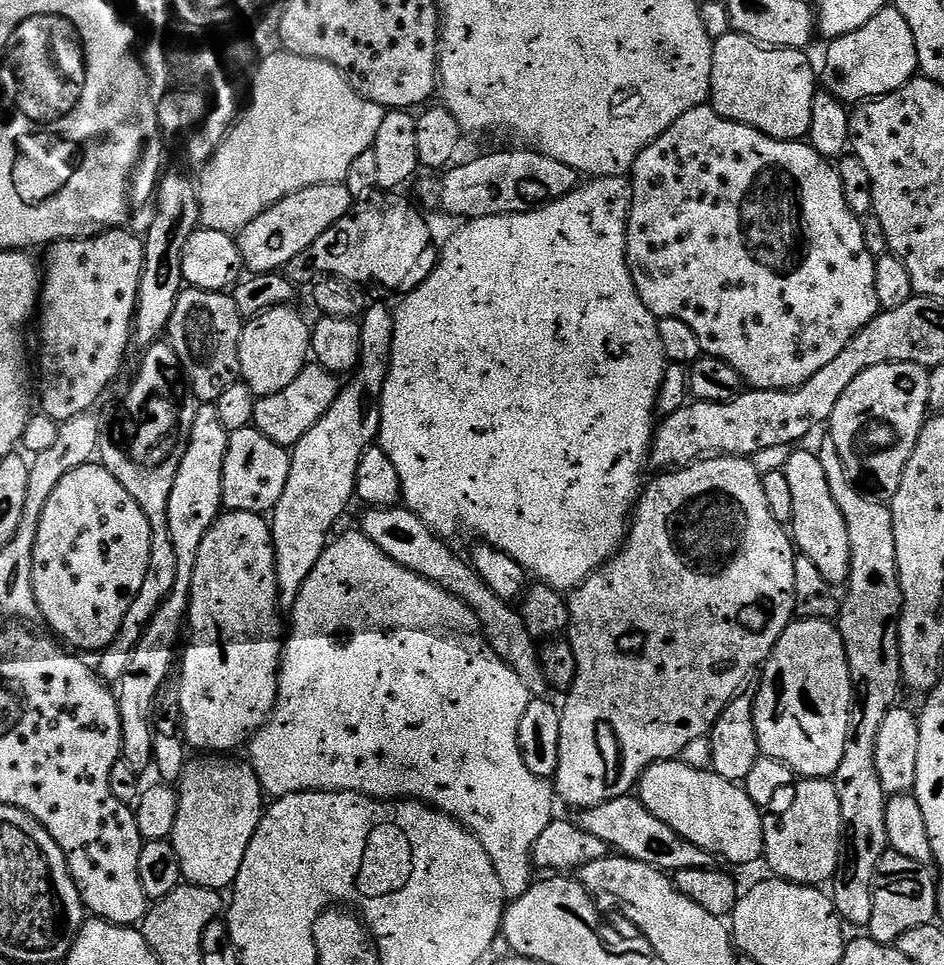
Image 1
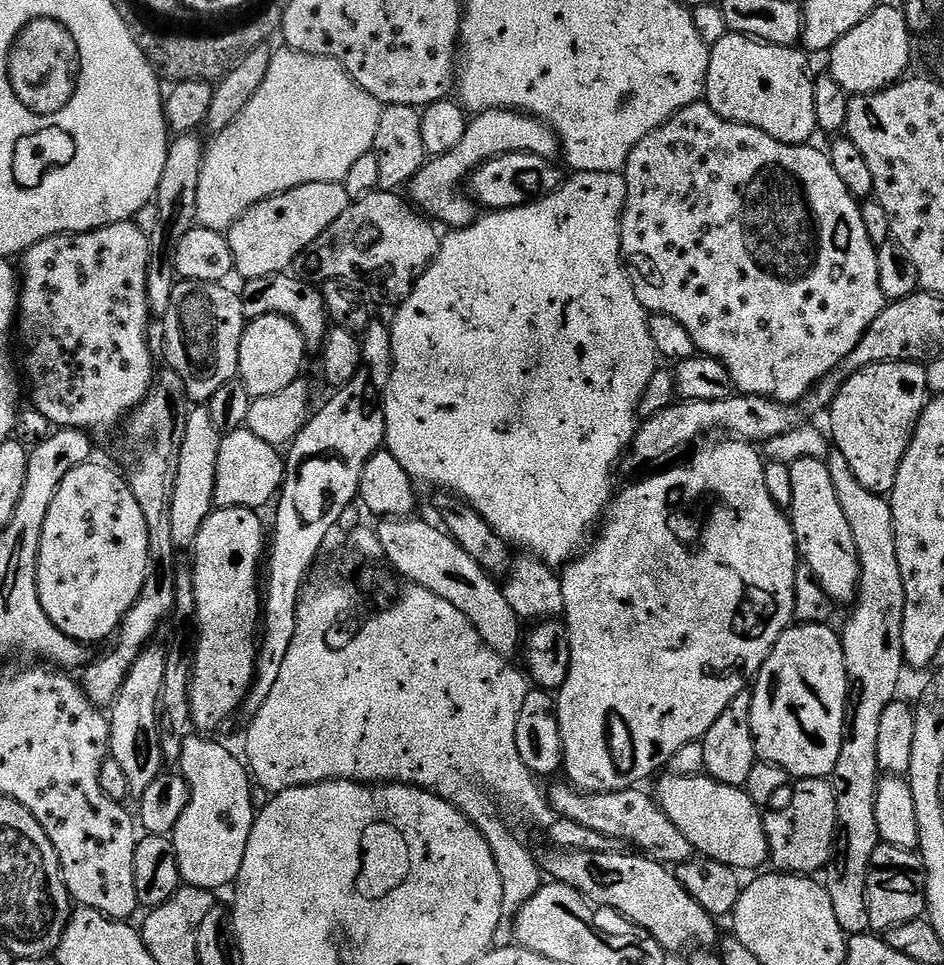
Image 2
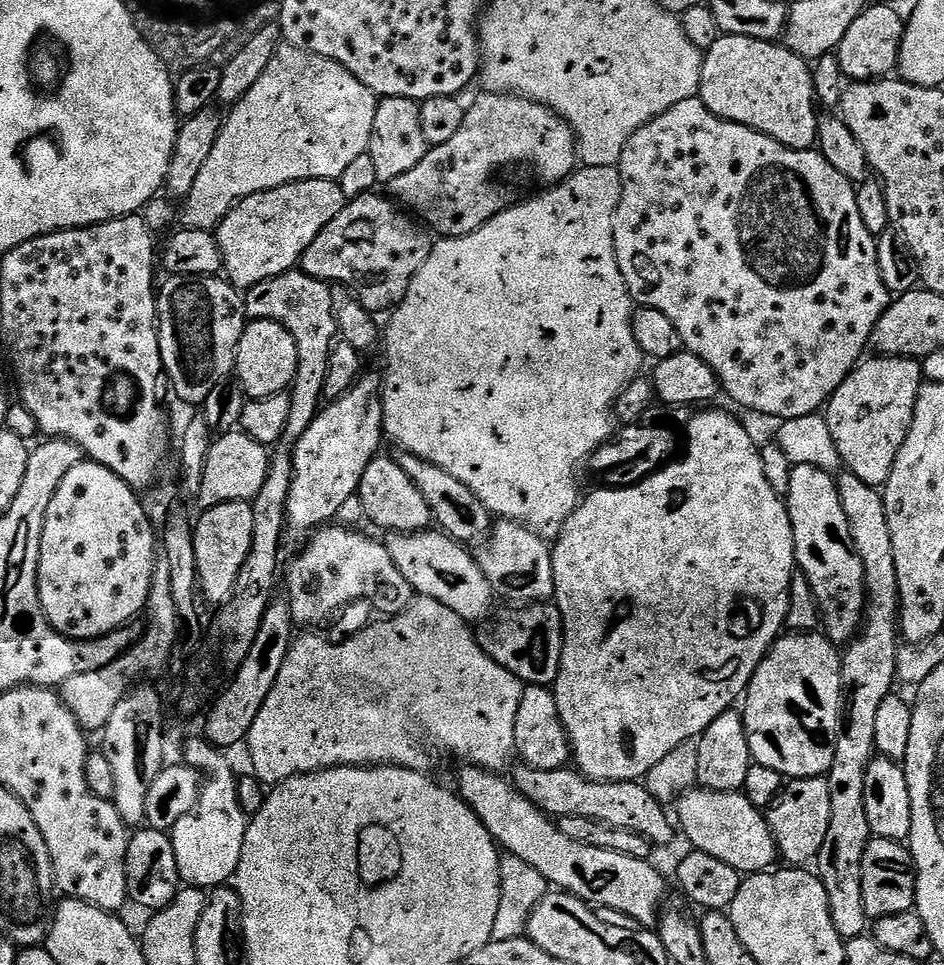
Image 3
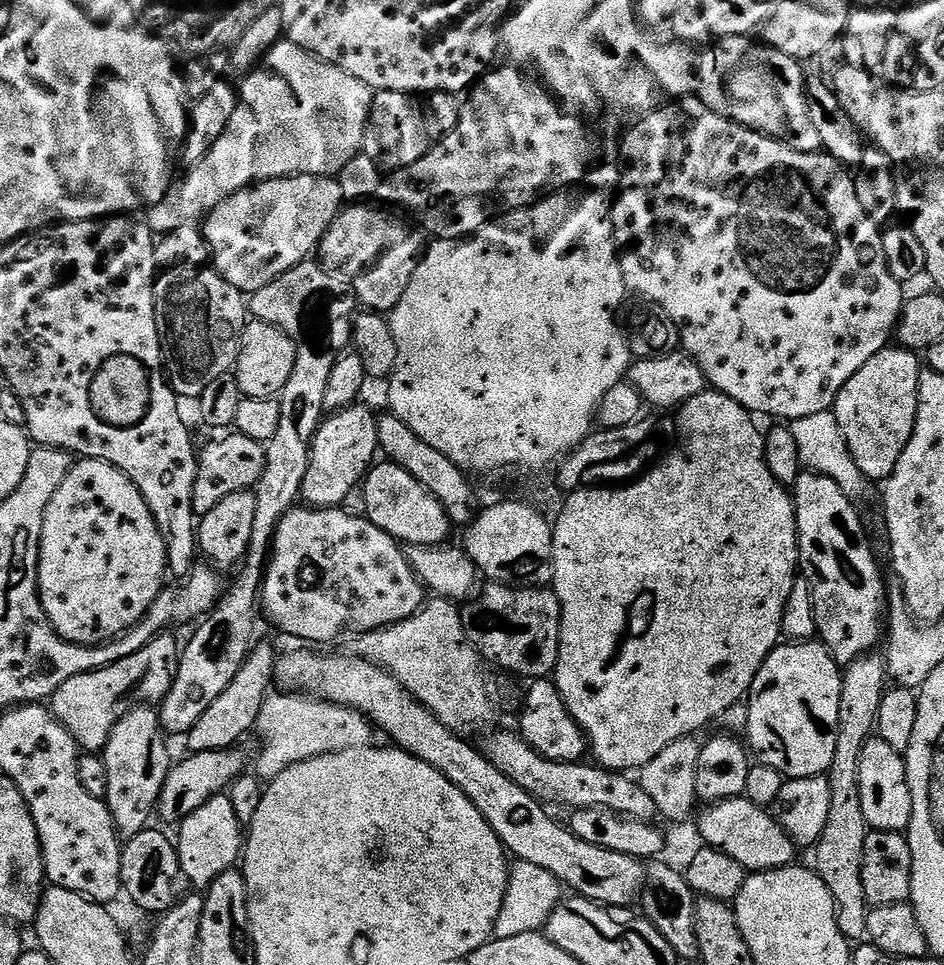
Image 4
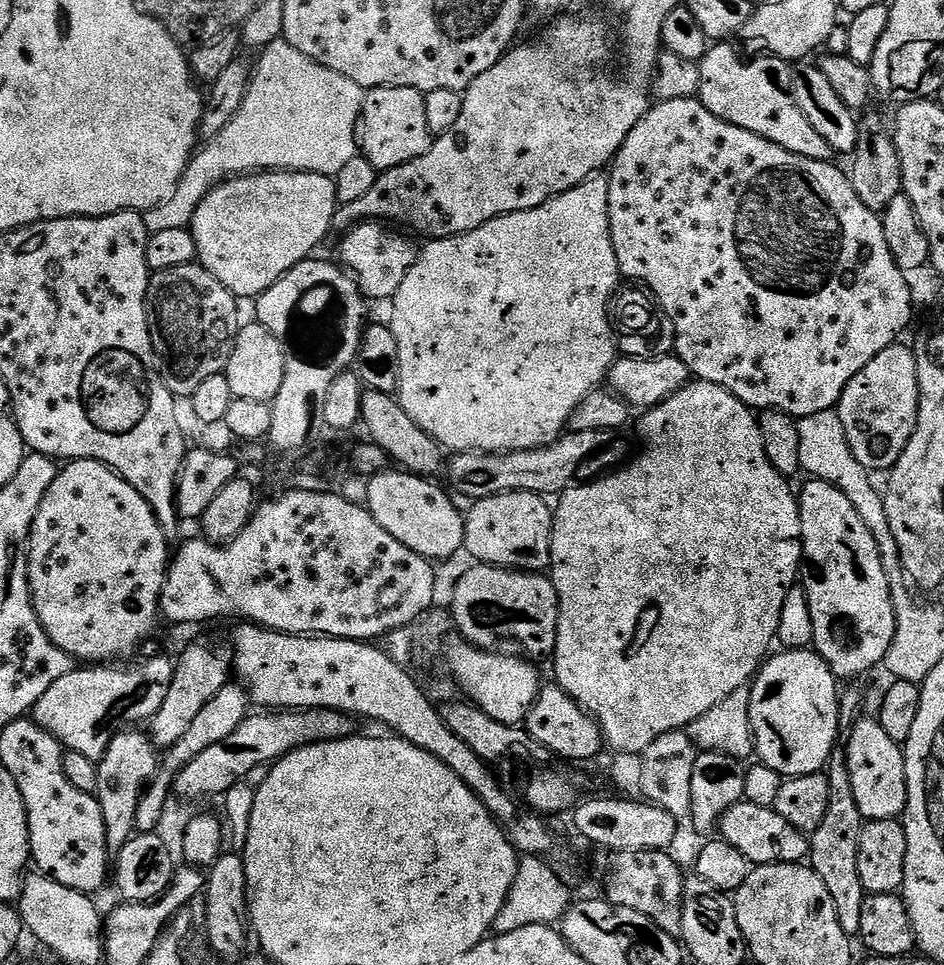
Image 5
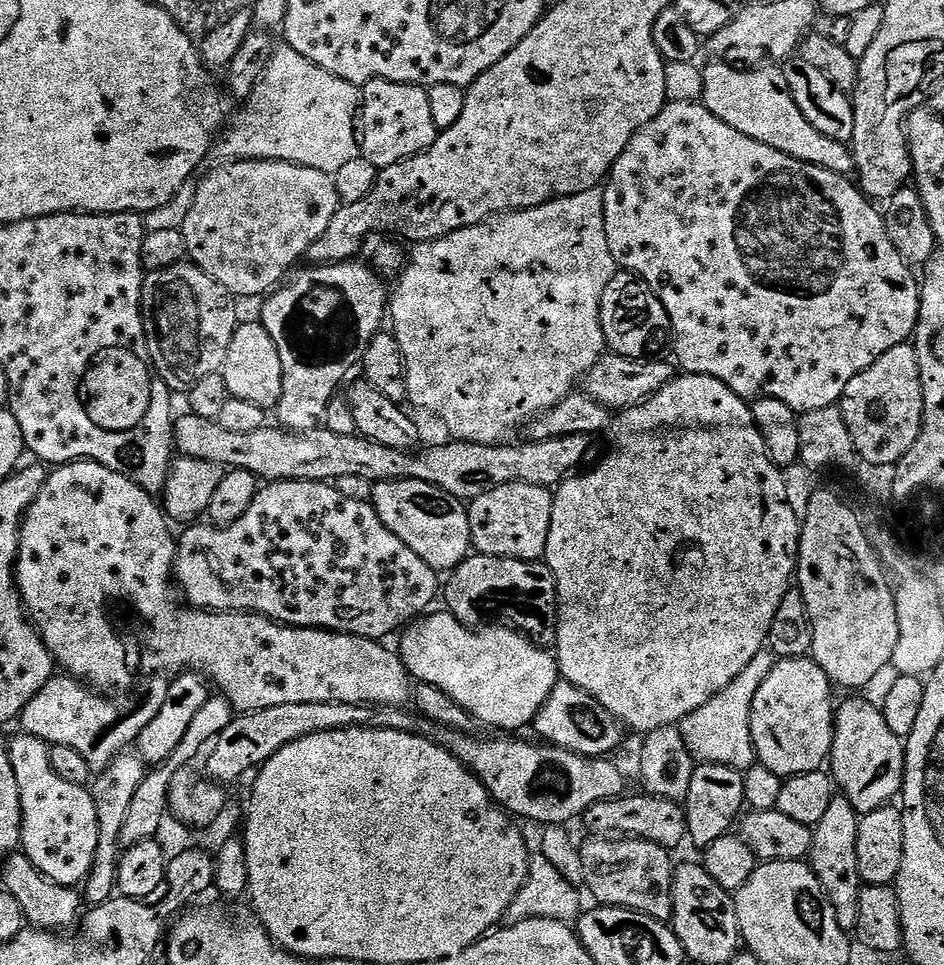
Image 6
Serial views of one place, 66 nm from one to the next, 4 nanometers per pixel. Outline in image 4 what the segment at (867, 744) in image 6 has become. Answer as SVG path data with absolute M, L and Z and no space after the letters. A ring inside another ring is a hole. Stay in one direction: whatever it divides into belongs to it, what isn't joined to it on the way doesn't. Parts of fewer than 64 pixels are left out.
M873 738L862 746L862 758L858 762L858 786L862 794L862 814L866 814L869 829L878 832L904 832L912 817L912 795L908 785L908 765L905 757L890 742Z

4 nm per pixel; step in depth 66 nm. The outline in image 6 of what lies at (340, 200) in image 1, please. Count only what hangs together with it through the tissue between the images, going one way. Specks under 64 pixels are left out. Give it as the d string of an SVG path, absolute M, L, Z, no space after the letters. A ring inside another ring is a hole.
M233 160L225 165L225 168L214 169L201 184L195 185L196 193L182 225L188 251L187 259L191 263L197 264L206 274L210 274L210 278L214 278L227 292L232 293L233 297L260 295L263 297L265 294L271 293L297 267L295 264L307 257L310 246L314 246L314 242L318 242L318 238L322 238L322 234L326 234L326 226L330 226L330 218L334 218L334 214L341 206L338 190L334 190L334 182L329 173L322 170L310 170L306 166L298 166L281 160Z

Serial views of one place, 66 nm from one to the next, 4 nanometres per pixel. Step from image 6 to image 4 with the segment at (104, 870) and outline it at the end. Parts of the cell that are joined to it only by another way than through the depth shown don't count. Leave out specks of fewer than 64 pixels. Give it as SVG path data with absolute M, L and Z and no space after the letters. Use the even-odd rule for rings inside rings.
M133 706L114 726L114 730L103 748L102 755L106 766L106 794L103 801L108 805L117 836L125 841L134 838L134 834L149 827L151 820L148 819L154 816L154 809L160 803L162 786L166 782L170 767L168 744L164 739L166 739L166 733L160 726L157 709L152 706Z

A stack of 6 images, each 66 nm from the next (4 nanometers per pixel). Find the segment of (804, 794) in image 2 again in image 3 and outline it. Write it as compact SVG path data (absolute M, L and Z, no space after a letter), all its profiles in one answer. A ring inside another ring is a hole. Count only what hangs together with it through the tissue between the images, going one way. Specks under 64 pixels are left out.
M811 776L801 780L789 779L775 804L767 809L768 825L776 839L776 849L784 856L789 865L804 866L807 860L815 861L822 850L822 842L826 842L826 830L830 830L830 786L824 776Z

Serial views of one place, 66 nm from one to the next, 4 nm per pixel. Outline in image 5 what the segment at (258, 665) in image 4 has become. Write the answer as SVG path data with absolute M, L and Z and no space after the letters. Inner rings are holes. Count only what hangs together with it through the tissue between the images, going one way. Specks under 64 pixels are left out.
M229 682L202 706L202 711L196 715L194 722L190 722L190 727L186 729L186 734L175 743L175 746L165 751L163 758L157 765L155 778L145 789L142 798L139 800L138 811L135 818L136 829L141 832L156 832L159 824L164 818L168 798L172 796L177 774L181 772L194 758L208 750L211 746L216 746L225 738L230 738L238 726L250 715L250 697L248 689L243 683Z

